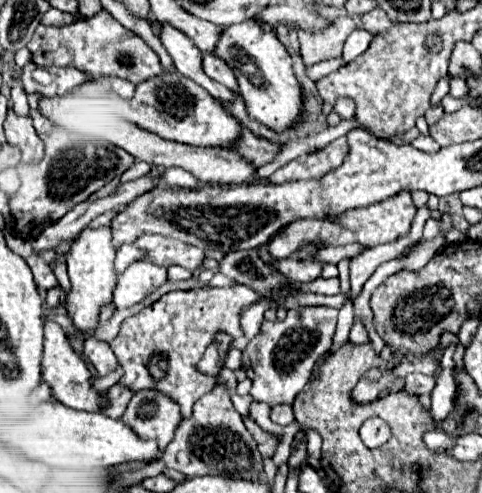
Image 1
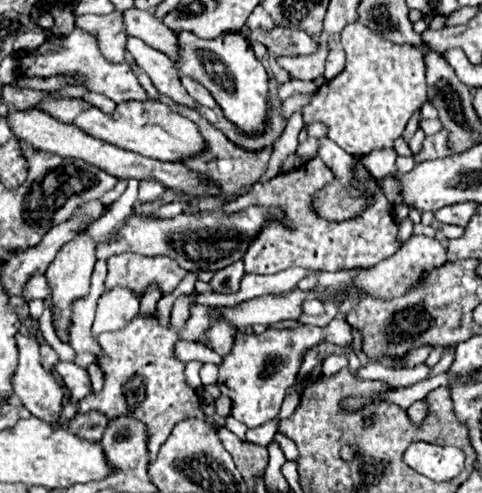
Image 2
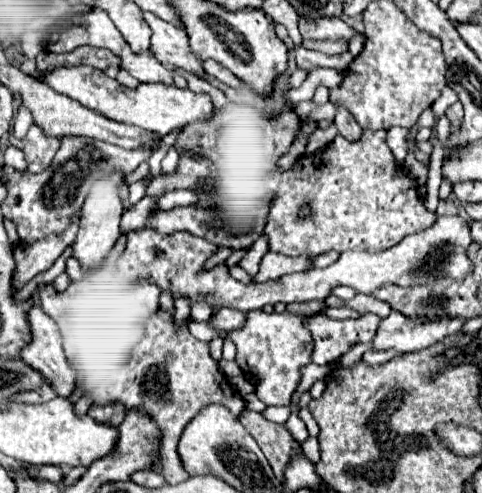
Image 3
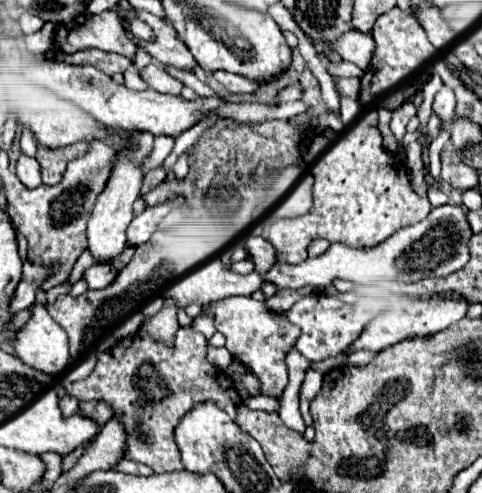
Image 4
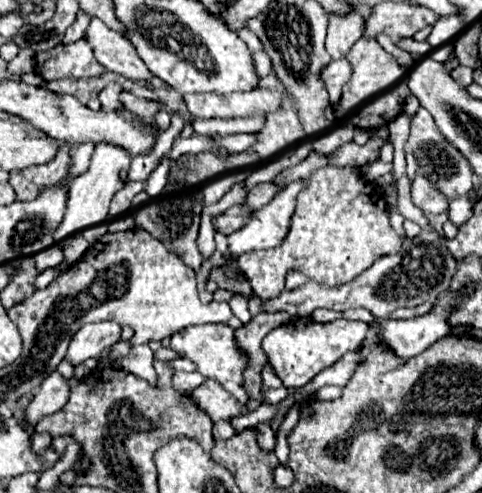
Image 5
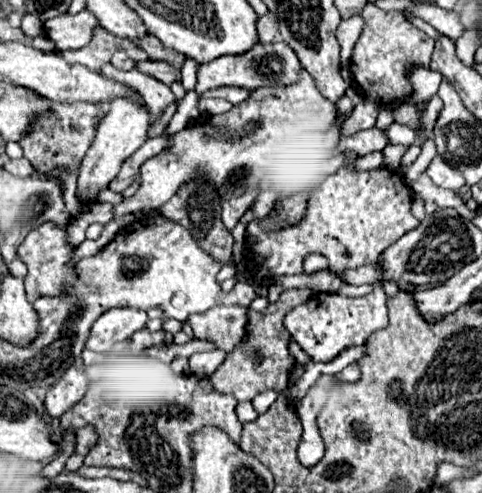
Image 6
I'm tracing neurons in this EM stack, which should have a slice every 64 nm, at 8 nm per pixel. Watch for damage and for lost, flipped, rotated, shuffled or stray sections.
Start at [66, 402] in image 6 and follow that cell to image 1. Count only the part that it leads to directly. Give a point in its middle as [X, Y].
[100, 354]

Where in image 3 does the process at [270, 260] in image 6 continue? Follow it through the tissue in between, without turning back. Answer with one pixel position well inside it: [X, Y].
[360, 199]

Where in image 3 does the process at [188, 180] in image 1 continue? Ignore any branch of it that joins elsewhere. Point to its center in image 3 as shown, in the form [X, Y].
[169, 164]

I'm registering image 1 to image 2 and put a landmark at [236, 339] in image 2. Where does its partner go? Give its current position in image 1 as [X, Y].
[257, 320]

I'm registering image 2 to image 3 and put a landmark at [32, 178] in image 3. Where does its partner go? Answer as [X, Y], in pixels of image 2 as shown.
[11, 197]

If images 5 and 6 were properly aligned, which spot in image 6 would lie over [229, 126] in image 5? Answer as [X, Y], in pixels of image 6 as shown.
[239, 89]

